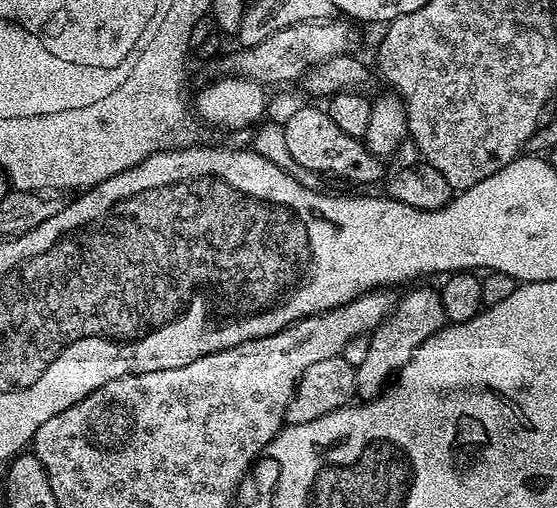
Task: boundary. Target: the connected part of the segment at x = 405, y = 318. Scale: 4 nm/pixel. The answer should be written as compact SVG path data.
M414 285L405 295L396 299L393 310L368 335L367 357L357 367L357 393L361 402L375 400L385 393L387 387L400 374L401 369L415 356L415 348L423 344L435 332L446 325L443 300L436 289L429 286Z

